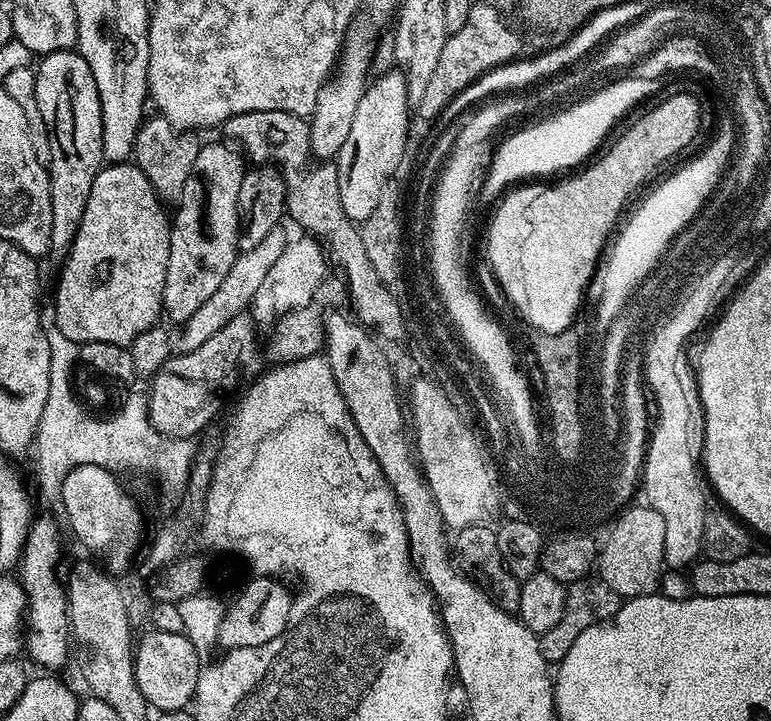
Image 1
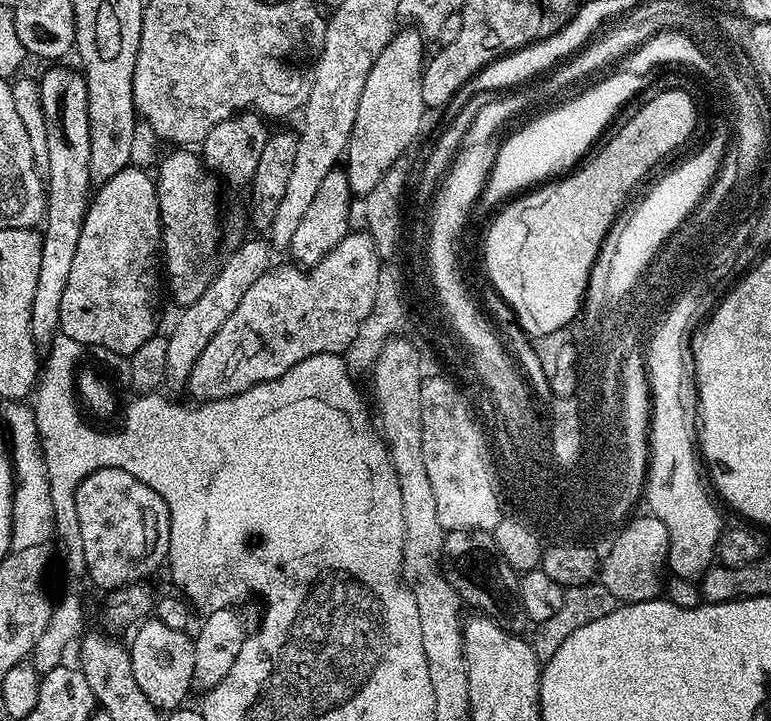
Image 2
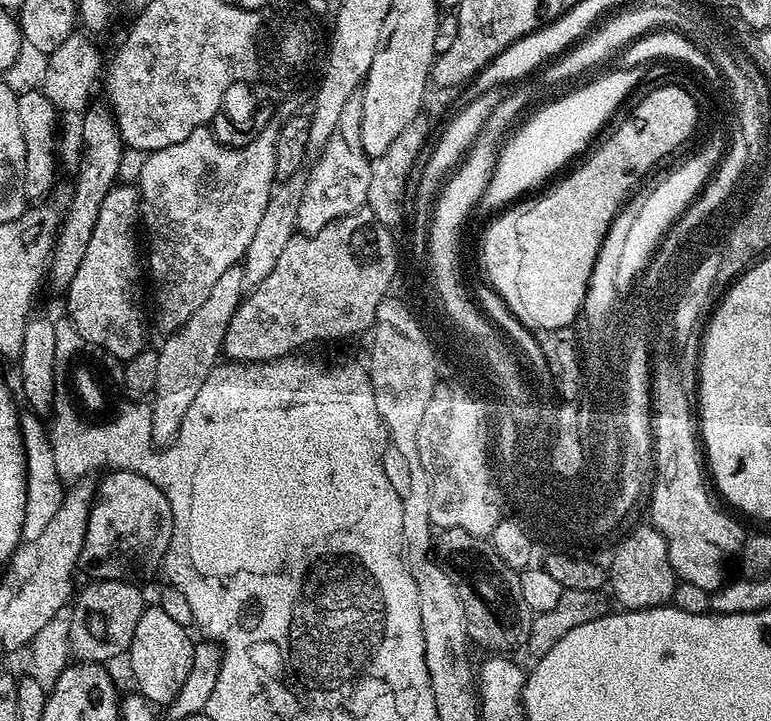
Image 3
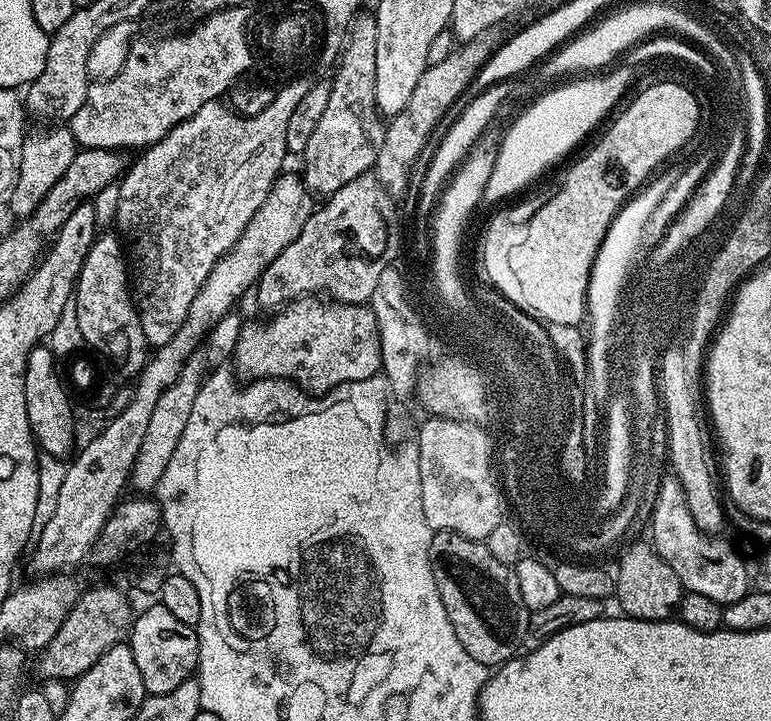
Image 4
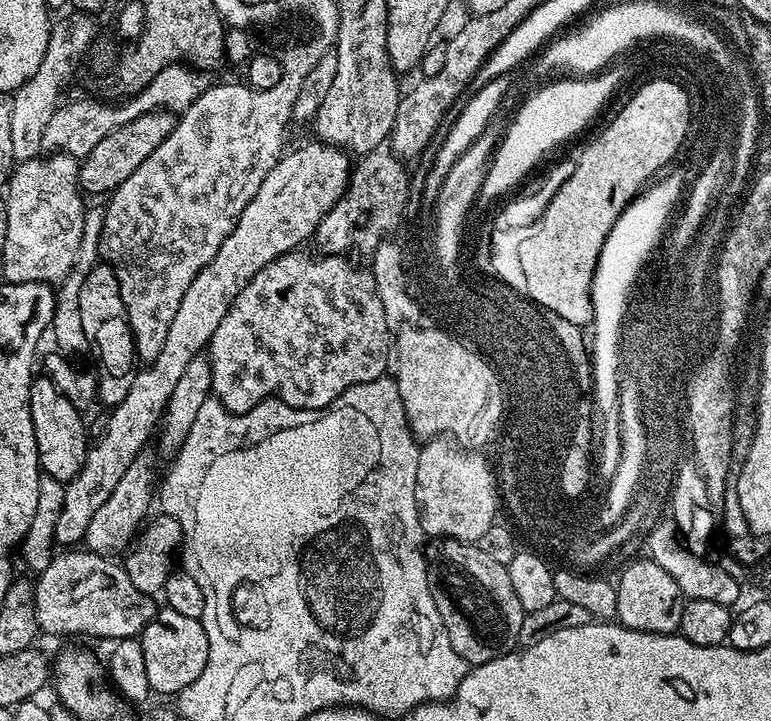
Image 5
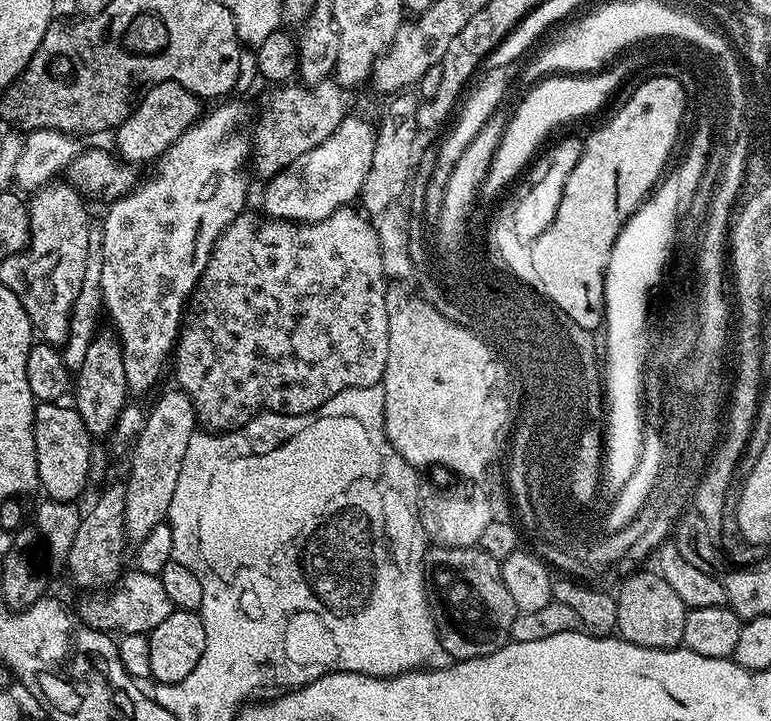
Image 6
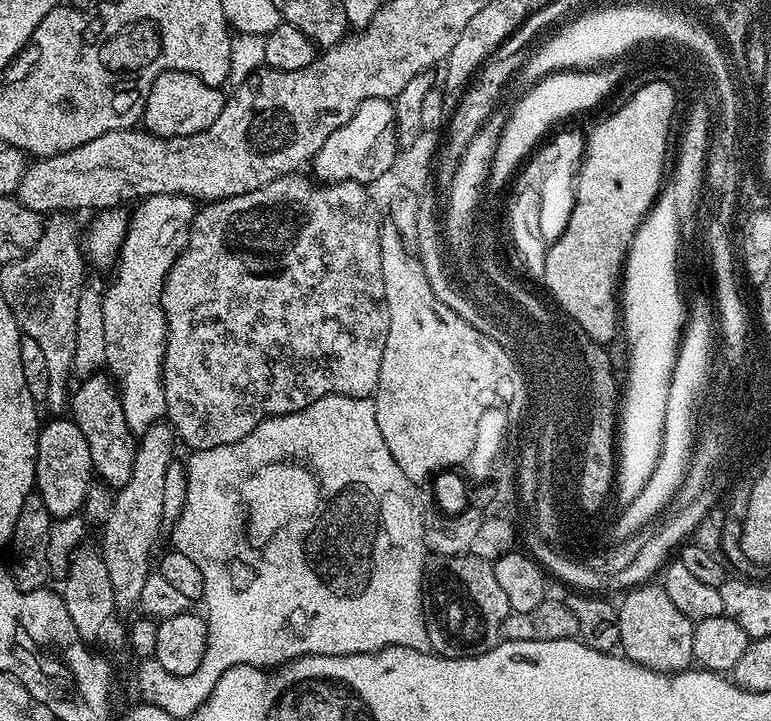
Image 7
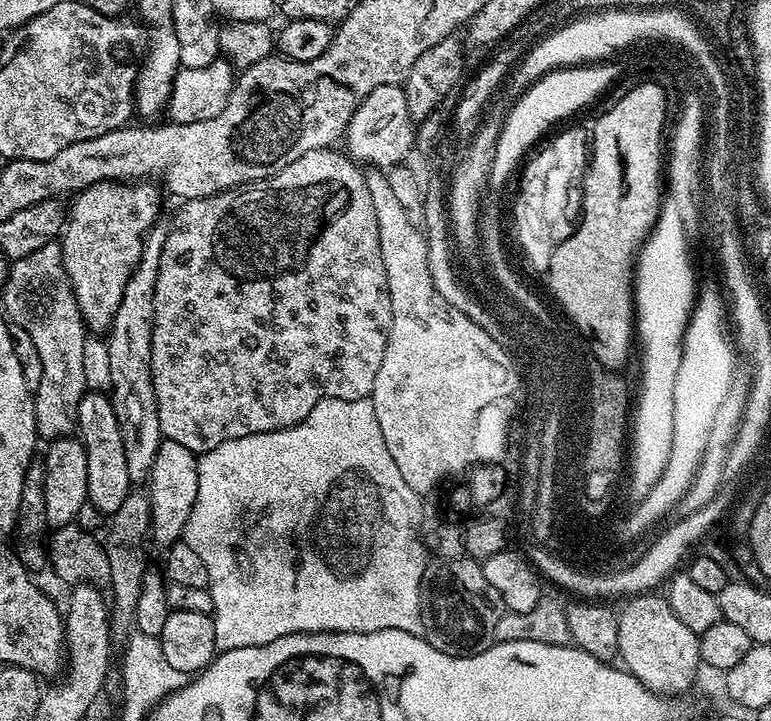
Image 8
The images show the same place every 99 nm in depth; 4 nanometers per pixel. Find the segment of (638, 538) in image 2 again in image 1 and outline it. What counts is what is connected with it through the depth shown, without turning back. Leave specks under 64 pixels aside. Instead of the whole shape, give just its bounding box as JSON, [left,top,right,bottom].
[598,506,666,598]

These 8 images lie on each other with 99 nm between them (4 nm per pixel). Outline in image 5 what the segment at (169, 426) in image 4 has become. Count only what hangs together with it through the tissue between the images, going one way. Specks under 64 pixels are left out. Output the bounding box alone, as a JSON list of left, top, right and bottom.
[82,447,158,554]

